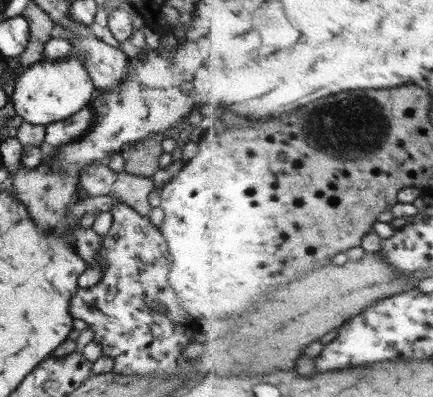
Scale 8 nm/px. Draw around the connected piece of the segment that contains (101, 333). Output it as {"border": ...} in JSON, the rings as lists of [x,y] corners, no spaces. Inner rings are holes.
{"border":[[[115,202],[110,207],[108,213],[113,216],[113,223],[111,223],[111,227],[109,227],[106,236],[103,236],[101,248],[99,248],[99,252],[97,252],[97,259],[100,259],[102,264],[100,266],[93,266],[96,268],[95,271],[98,278],[97,284],[89,289],[80,289],[77,287],[75,294],[73,294],[72,298],[69,300],[68,312],[72,318],[83,320],[89,325],[89,328],[93,331],[92,341],[98,343],[101,347],[101,356],[109,357],[109,359],[113,360],[113,372],[121,375],[135,374],[137,376],[149,376],[152,379],[156,379],[156,374],[153,373],[153,371],[173,369],[175,361],[179,361],[179,359],[183,358],[180,351],[184,345],[191,345],[192,347],[190,347],[190,349],[194,349],[199,337],[203,335],[203,325],[201,325],[203,322],[197,322],[195,320],[187,321],[187,319],[192,319],[191,315],[183,311],[183,309],[179,309],[180,305],[173,305],[173,295],[175,295],[175,293],[167,284],[167,272],[170,268],[171,256],[168,253],[167,244],[165,244],[162,233],[153,227],[148,218],[140,217],[131,207],[125,205],[123,202]],[[153,303],[158,303],[159,307],[165,309],[166,312],[160,313],[151,310],[151,305],[153,305]]]}

